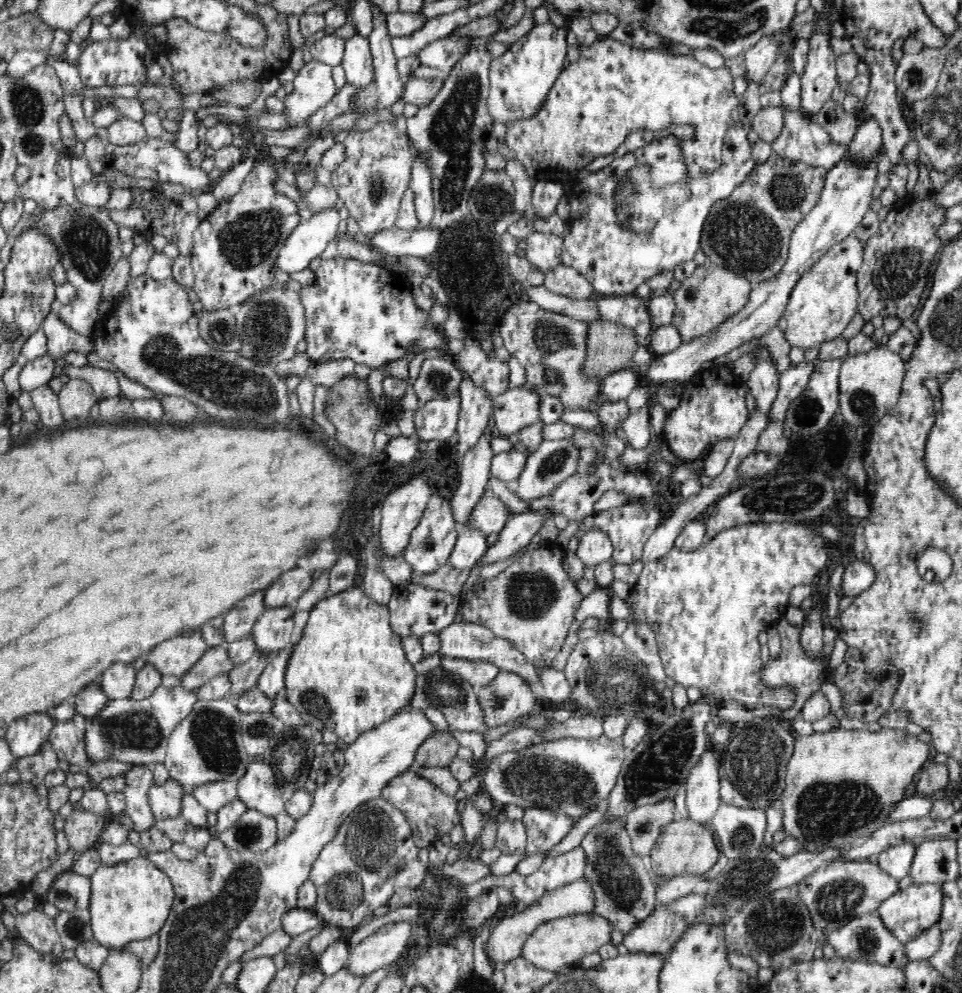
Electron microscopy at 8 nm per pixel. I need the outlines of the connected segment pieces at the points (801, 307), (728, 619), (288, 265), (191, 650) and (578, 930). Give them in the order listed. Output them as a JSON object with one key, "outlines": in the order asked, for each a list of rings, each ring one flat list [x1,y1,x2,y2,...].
{"outlines":[[[850,234,834,245,796,283,789,306,777,324,792,347,796,346,803,351,820,347,822,343,840,336,854,318,859,302,857,274,864,260,864,249,864,242]],[[772,522,747,523,725,529,694,550,684,552,672,548,662,559,646,564,640,572,638,582,625,599,632,606,628,622,646,622,650,626,650,631,656,635,665,674,688,690,700,689,714,698,715,704,737,700,748,709,760,704,788,708,794,700,790,691,766,691,760,683,763,665,758,635,784,619,792,588,811,585,823,570,828,558,824,544,822,536,800,523]],[[334,206,314,212,309,219,301,220,279,250,275,270,291,275,308,267,311,260,321,256,328,242,335,239,340,220]],[[197,630,190,635,157,644,144,656,145,664,156,668,161,675,184,676,208,648,201,630]],[[594,912,548,920,524,940,520,956,548,971,562,972,574,968,583,956,598,951,602,944,610,941,611,925,610,921]]]}

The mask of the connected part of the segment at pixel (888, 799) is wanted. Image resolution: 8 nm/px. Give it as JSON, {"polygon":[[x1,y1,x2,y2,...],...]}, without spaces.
{"polygon":[[881,726,875,731,836,728,815,732,810,736,796,735,795,753,787,766,787,784,780,798,780,810,786,836,800,841,804,850,822,851,832,847,842,853,870,837,879,828,890,824,889,814,906,794,914,774,928,760,929,746,908,733,908,730]]}

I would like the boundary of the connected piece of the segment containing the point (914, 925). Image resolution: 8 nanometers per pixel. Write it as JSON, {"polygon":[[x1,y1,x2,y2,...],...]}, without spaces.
{"polygon":[[924,882,920,885,912,884,905,890,898,891,894,896,889,896,880,903,877,911,886,928,889,928,900,942,906,944,910,939,916,938,921,932,939,922,941,908,940,885]]}

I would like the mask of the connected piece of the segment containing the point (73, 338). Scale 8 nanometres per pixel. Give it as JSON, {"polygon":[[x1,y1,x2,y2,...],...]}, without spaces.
{"polygon":[[57,304,52,307,41,326,48,337,48,352,57,359,70,352,88,355,94,352,94,345,89,337,82,336,67,324,57,312]]}

